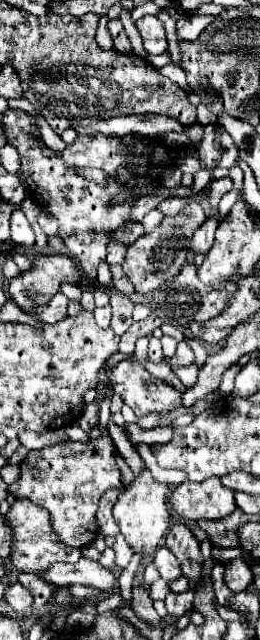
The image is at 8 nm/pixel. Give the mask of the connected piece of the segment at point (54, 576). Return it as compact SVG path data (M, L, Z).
M81 557L77 563L53 563L53 565L49 565L47 573L43 571L43 575L39 575L39 577L53 585L59 585L59 587L79 583L79 585L95 587L95 589L101 589L107 593L111 593L117 583L117 577L109 569L101 567L101 563L85 559L85 557Z

